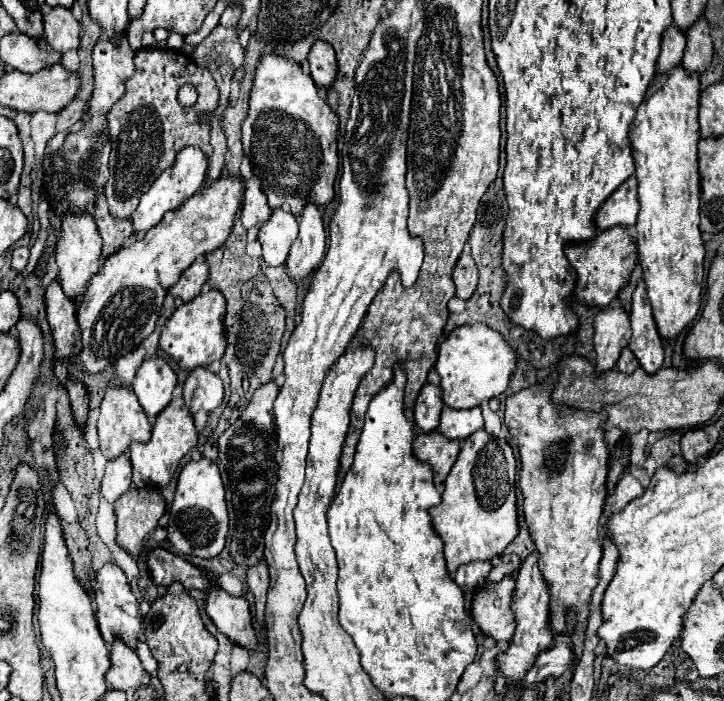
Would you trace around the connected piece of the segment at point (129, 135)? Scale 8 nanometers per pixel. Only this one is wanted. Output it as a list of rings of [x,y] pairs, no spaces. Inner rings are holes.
[[[140,49],[134,55],[136,75],[126,81],[126,93],[108,111],[108,135],[112,141],[110,153],[110,179],[102,193],[108,199],[110,215],[116,219],[128,219],[140,197],[160,177],[160,173],[176,163],[176,153],[184,147],[198,147],[206,157],[212,155],[208,143],[208,127],[200,125],[200,111],[214,111],[218,105],[218,87],[208,69],[196,65],[192,57],[172,49]],[[184,83],[192,83],[198,89],[198,101],[194,107],[184,109],[178,105],[176,95]]]

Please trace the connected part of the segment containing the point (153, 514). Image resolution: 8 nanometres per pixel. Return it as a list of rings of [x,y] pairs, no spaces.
[[[132,489],[114,503],[118,535],[116,543],[138,557],[150,531],[156,529],[158,519],[164,515],[164,499],[158,489]]]

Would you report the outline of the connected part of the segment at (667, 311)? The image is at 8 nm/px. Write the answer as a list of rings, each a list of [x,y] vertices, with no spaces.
[[[672,25],[662,35],[662,53],[658,57],[656,73],[658,77],[652,81],[640,109],[636,121],[630,129],[632,155],[636,161],[636,179],[638,179],[638,199],[640,213],[636,221],[638,229],[638,259],[644,271],[644,279],[638,281],[632,297],[630,319],[632,319],[632,339],[630,349],[636,355],[640,367],[646,373],[656,373],[664,361],[664,341],[674,339],[696,315],[700,309],[702,295],[702,279],[704,279],[704,241],[698,229],[700,225],[700,173],[698,173],[698,141],[700,141],[700,125],[698,125],[698,97],[700,97],[700,79],[698,75],[688,75],[682,67],[678,67],[684,57],[684,33]]]

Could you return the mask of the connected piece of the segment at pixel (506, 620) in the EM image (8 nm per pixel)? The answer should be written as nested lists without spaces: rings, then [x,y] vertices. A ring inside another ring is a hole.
[[[518,555],[500,557],[500,561],[490,571],[486,585],[480,591],[476,591],[476,595],[474,595],[472,617],[478,623],[478,627],[482,629],[482,633],[486,637],[496,639],[496,641],[510,641],[512,633],[516,631],[516,617],[510,609],[510,603],[512,603],[512,593],[514,593],[514,587],[516,587],[516,579],[512,577],[512,573],[516,573],[520,569],[520,565],[522,565],[522,561],[520,561]],[[490,581],[500,581],[500,583],[490,583]]]

